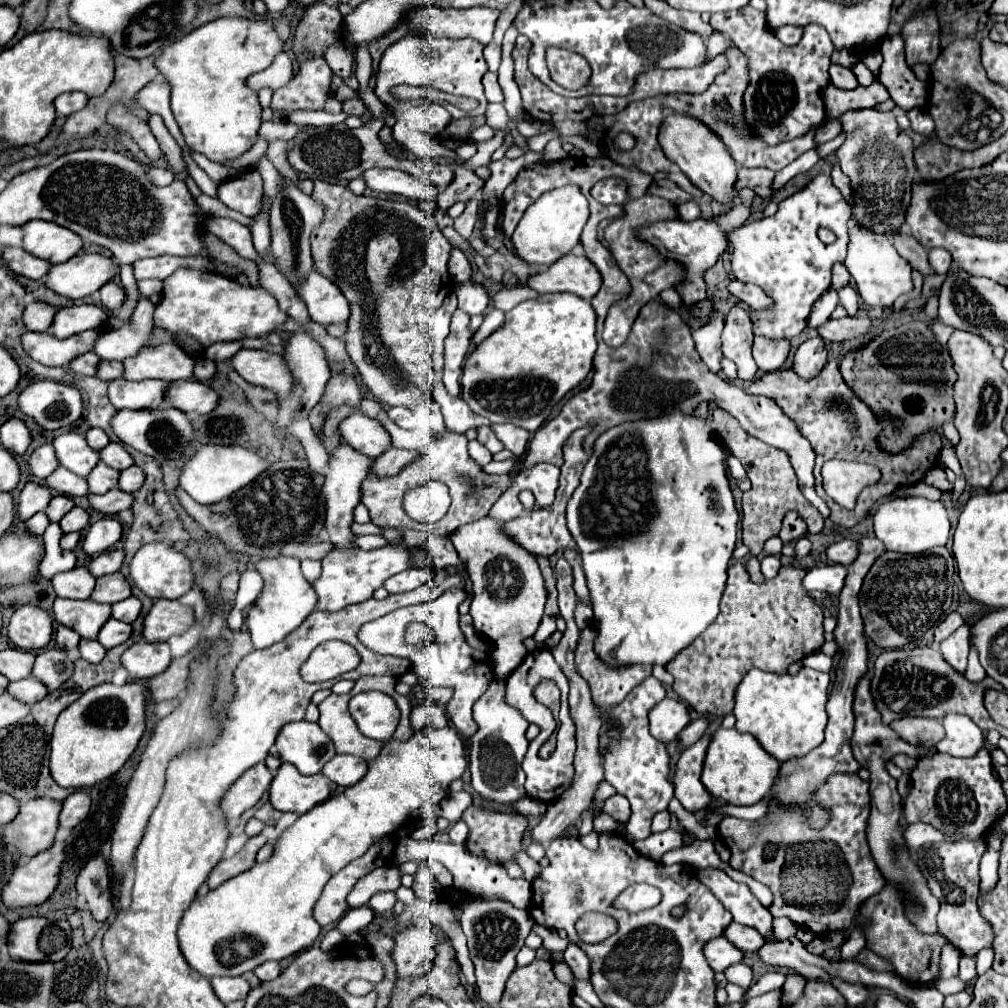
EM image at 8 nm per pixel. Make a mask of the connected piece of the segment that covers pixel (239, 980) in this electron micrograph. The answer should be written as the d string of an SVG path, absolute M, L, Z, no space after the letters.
M217 976L217 978L211 980L211 986L213 986L215 994L219 996L219 1000L225 1002L225 1004L229 1004L233 1000L245 1000L249 990L251 990L243 976L235 976L235 978Z

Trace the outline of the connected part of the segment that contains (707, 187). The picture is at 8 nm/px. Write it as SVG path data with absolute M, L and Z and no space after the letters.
M669 116L659 134L659 144L663 144L665 156L675 162L681 172L705 194L709 194L715 202L733 206L739 190L735 188L735 178L737 178L737 166L735 160L731 158L727 146L699 120L693 120L689 116Z

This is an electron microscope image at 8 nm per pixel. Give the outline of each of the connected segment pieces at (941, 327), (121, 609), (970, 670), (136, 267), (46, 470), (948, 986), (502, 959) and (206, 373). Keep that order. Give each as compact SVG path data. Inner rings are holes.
M935 320L935 322L933 322L931 330L935 332L935 336L937 336L937 340L939 340L941 344L945 344L945 342L949 340L949 336L953 334L953 328L951 328L951 326L945 326L945 324L943 324L943 322L939 322L939 320Z
M129 596L129 598L121 600L119 604L113 604L113 618L127 622L127 624L135 622L139 612L141 612L141 602L135 596Z
M971 646L971 650L969 650L969 664L967 664L967 670L965 670L965 678L971 680L971 682L979 682L979 680L985 678L985 670L979 664L979 654L977 654L975 646Z
M159 256L159 258L145 258L139 262L133 262L133 274L135 274L137 282L147 280L147 278L165 280L167 276L171 276L181 266L189 266L189 268L197 268L197 270L213 270L205 258Z
M45 444L45 446L39 446L31 458L29 458L29 468L31 468L31 474L37 476L37 478L47 478L55 468L59 466L59 460L55 458L55 450L51 444Z
M953 977L947 980L940 980L936 983L935 988L944 996L959 992L966 988L965 982L960 980L959 977Z
M467 900L463 902L465 910L461 916L461 928L467 936L467 946L471 960L475 964L475 976L477 976L477 990L479 998L489 1004L497 1006L501 1002L505 982L509 974L515 970L515 956L523 948L525 938L529 930L533 928L533 918L525 910L517 910L515 906L501 902L501 900Z
M201 358L201 360L195 364L195 378L201 380L201 382L205 382L205 380L211 380L213 376L215 376L215 362Z

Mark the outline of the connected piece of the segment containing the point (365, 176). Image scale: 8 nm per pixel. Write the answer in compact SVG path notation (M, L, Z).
M371 168L361 174L361 180L365 180L367 188L373 192L383 194L397 194L411 200L435 200L437 188L427 186L427 182L419 182L417 178L411 178L409 174L401 170L391 168Z

